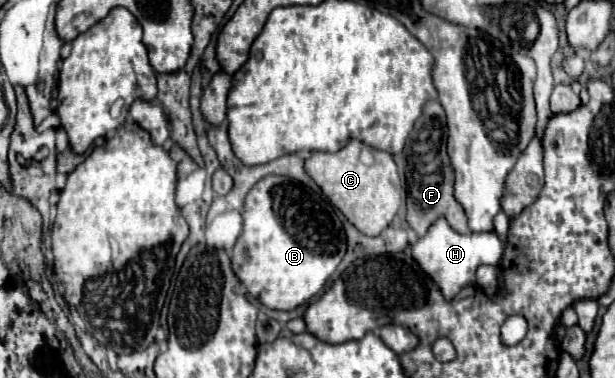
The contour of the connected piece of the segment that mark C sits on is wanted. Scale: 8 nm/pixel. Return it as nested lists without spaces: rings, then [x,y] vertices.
[[[351,140],[339,152],[313,152],[305,160],[305,172],[315,180],[323,194],[345,214],[363,234],[379,236],[395,218],[399,206],[406,206],[407,192],[399,182],[395,160],[389,152],[375,150],[361,140]]]

